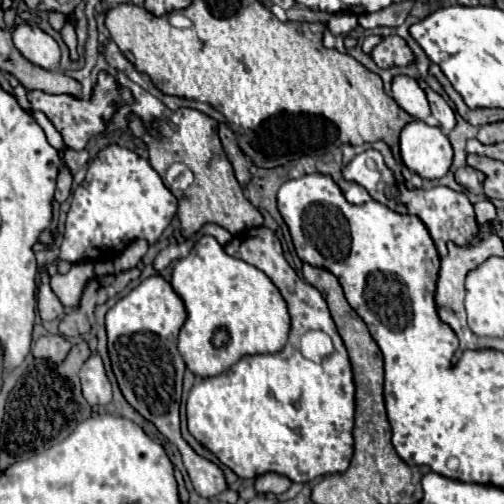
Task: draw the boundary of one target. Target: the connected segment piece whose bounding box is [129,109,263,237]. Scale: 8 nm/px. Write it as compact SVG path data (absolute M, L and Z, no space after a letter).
M177 109L175 113L171 113L169 121L157 123L157 129L161 133L159 139L147 135L141 119L137 119L135 115L129 117L129 125L131 125L133 135L141 137L149 145L149 159L153 161L151 167L161 177L165 177L165 171L169 169L169 165L173 165L177 161L183 161L195 173L195 185L191 185L187 191L183 191L185 205L189 205L189 207L179 207L179 211L177 211L183 237L195 235L205 223L217 223L217 225L225 227L231 235L237 235L243 229L263 225L261 213L245 199L243 189L235 179L233 167L231 167L231 163L225 155L225 149L221 145L221 139L219 139L219 133L217 133L219 123L215 119L207 117L205 113L201 113L197 109Z

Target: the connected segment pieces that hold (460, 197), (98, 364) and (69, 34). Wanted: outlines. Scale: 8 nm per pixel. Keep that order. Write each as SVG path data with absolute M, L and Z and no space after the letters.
M433 187L433 201L431 197L417 197L417 215L421 217L421 221L427 225L433 241L435 241L435 247L439 251L441 257L447 255L447 241L455 241L459 245L465 245L469 243L481 229L481 225L477 223L475 219L475 211L473 211L473 205L471 201L467 199L465 193L457 193L449 187Z
M91 355L81 367L81 387L83 397L89 405L107 405L111 401L111 385L103 369L103 361L99 355Z
M67 21L65 27L61 29L61 37L63 37L63 41L67 43L69 49L75 49L75 47L77 47L77 35L75 35L75 29L73 29L73 25L71 25L69 21Z

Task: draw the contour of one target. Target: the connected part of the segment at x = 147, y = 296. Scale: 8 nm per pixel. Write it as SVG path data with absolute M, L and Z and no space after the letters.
M161 275L147 277L129 295L119 299L105 315L109 357L119 389L127 403L141 417L151 421L159 429L159 433L179 449L193 489L201 497L211 499L227 489L223 469L195 453L191 445L183 439L179 425L179 403L185 363L177 351L177 335L181 325L185 323L185 317L185 303L173 291L171 283L165 281Z

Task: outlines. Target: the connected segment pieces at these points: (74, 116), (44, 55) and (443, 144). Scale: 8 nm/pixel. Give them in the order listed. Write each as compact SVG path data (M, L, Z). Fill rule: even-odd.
M99 71L97 83L93 87L93 95L89 99L79 99L79 97L73 97L73 95L51 95L51 93L45 93L45 91L27 91L27 99L29 99L29 105L31 105L33 111L41 111L41 113L47 115L47 119L61 133L67 149L75 149L75 151L85 149L85 145L89 143L91 137L103 133L107 123L111 121L113 113L119 107L131 105L135 101L131 91L121 87L117 83L117 79L107 71Z
M27 23L17 25L13 31L13 43L27 61L31 61L43 69L59 67L59 57L61 57L59 45L55 43L53 37L49 37L39 27L33 27Z
M415 119L401 131L401 159L421 179L441 179L451 167L453 149L439 127Z

